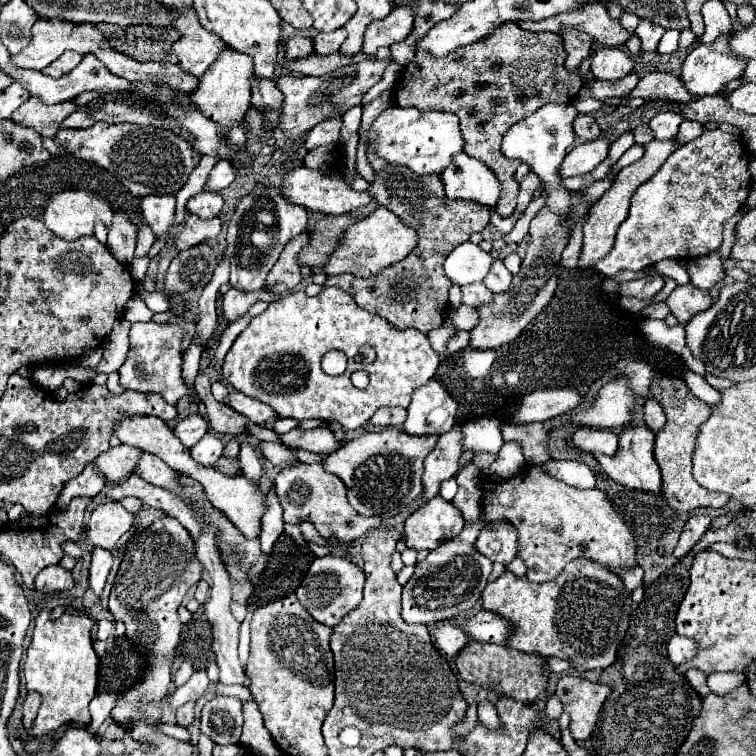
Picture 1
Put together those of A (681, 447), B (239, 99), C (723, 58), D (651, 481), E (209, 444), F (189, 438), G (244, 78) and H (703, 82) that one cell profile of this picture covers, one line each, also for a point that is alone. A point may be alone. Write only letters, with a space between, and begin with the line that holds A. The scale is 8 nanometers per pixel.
A
B G
C H
D
E
F

